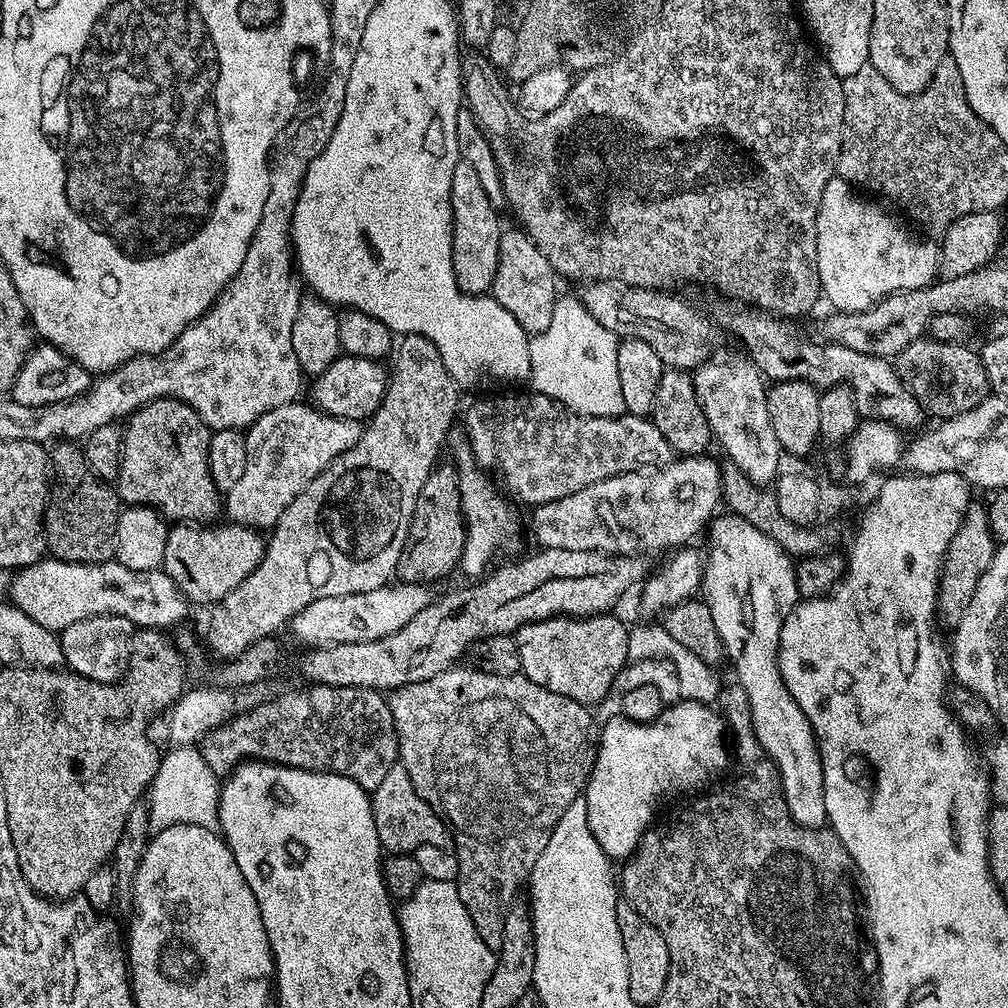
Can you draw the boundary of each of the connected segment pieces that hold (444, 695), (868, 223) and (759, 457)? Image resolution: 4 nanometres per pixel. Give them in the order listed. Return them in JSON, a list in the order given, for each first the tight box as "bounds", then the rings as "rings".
[{"bounds":[387,667,598,868],"rings":[[[479,667],[447,668],[442,674],[434,674],[434,678],[426,678],[426,682],[414,682],[410,686],[395,689],[387,697],[390,714],[394,718],[394,726],[398,734],[400,754],[399,763],[404,765],[406,774],[410,774],[410,782],[414,782],[414,790],[427,804],[436,811],[449,825],[460,824],[464,832],[472,832],[472,836],[480,836],[480,844],[472,844],[472,856],[480,856],[480,864],[488,864],[488,860],[496,860],[492,868],[500,868],[500,864],[524,864],[524,860],[532,860],[532,856],[540,856],[546,850],[546,842],[550,842],[550,834],[554,834],[554,826],[558,826],[558,818],[566,814],[566,806],[570,802],[581,799],[588,787],[588,779],[592,776],[592,768],[596,764],[598,747],[598,720],[591,716],[589,709],[583,704],[574,702],[562,694],[554,694],[534,682],[530,682],[522,674],[499,676],[486,673]]]},{"bounds":[816,179,940,312],"rings":[[[830,179],[826,182],[826,190],[822,190],[822,202],[816,215],[816,272],[820,276],[820,291],[823,299],[828,299],[838,312],[861,312],[891,292],[927,288],[937,279],[940,267],[940,254],[935,243],[927,244],[912,236],[913,229],[907,223],[899,224],[882,205],[871,204],[859,195],[863,196],[847,180]]]},{"bounds":[692,355,782,486],"rings":[[[713,355],[692,372],[692,381],[715,443],[724,447],[727,459],[738,466],[750,482],[768,486],[781,471],[782,449],[778,437],[774,435],[774,425],[770,423],[770,410],[766,410],[768,388],[765,377],[761,376],[747,355],[739,355]]]}]

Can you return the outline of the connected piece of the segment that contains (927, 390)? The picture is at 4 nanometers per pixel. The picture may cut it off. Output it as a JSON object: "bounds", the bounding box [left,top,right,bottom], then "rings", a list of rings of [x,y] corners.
{"bounds":[895,338,990,418],"rings":[[[921,338],[910,342],[910,346],[906,346],[906,350],[902,350],[899,356],[895,357],[896,373],[900,375],[905,386],[916,396],[918,403],[924,407],[925,413],[932,415],[933,412],[936,418],[957,416],[978,406],[978,402],[982,402],[990,395],[986,370],[982,366],[979,355],[973,349],[971,352],[968,347],[967,343],[944,344],[941,340]]]}

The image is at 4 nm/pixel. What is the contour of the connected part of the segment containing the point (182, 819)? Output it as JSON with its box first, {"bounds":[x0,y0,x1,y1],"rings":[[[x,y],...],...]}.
{"bounds":[146,746,220,830],"rings":[[[174,746],[160,757],[160,765],[146,793],[148,817],[153,830],[175,824],[215,829],[220,822],[220,785],[214,770],[206,766],[199,747]]]}

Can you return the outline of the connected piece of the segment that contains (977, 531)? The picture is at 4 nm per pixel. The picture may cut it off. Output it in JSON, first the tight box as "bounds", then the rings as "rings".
{"bounds":[936,503,998,630],"rings":[[[969,503],[966,514],[958,526],[958,534],[944,555],[944,567],[940,570],[940,589],[936,595],[936,611],[938,620],[945,629],[955,630],[962,614],[966,614],[966,606],[970,606],[970,598],[974,598],[974,590],[978,590],[978,582],[982,574],[990,566],[998,547],[998,541],[992,534],[988,509],[982,503]]]}

